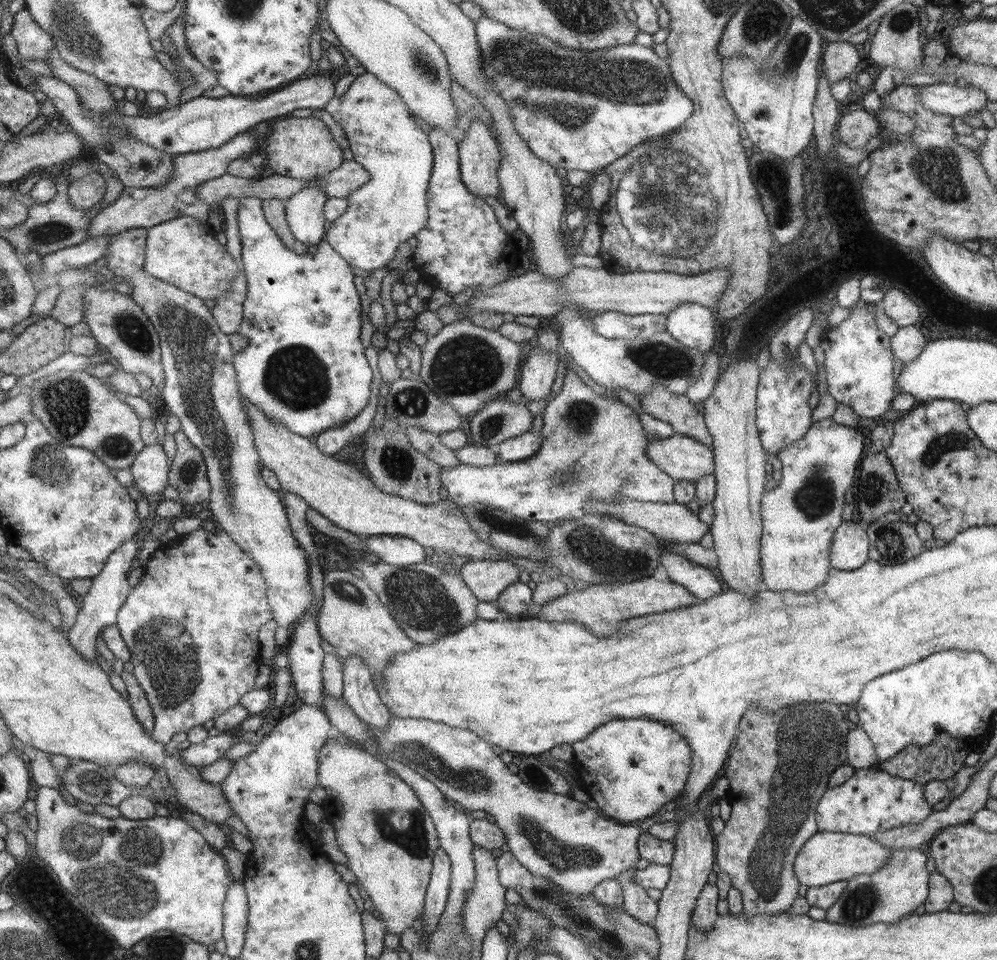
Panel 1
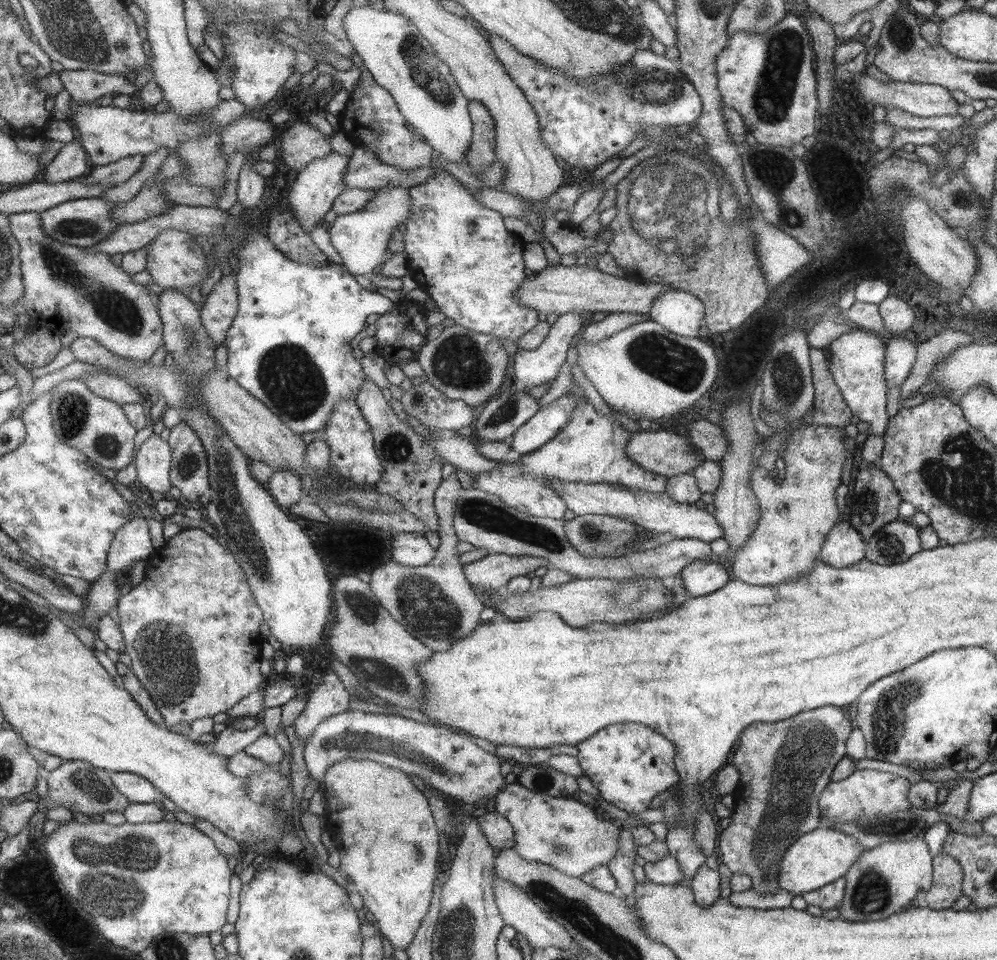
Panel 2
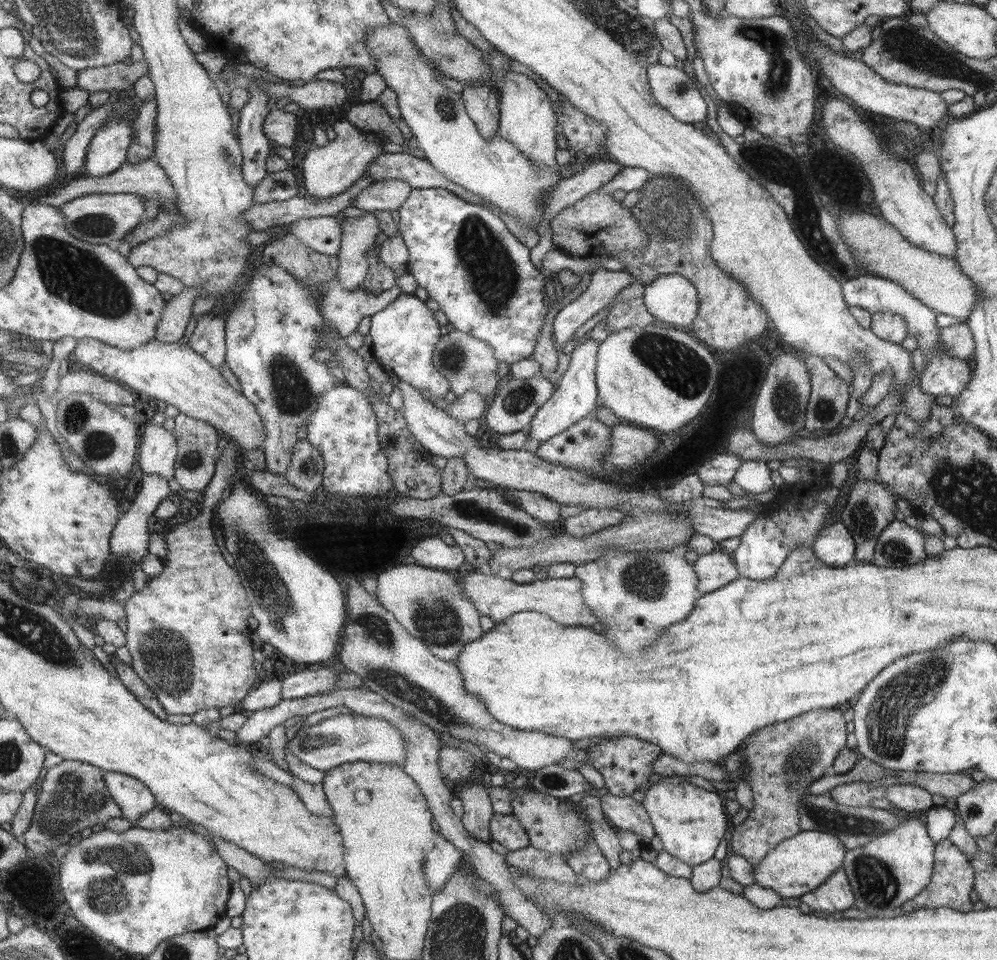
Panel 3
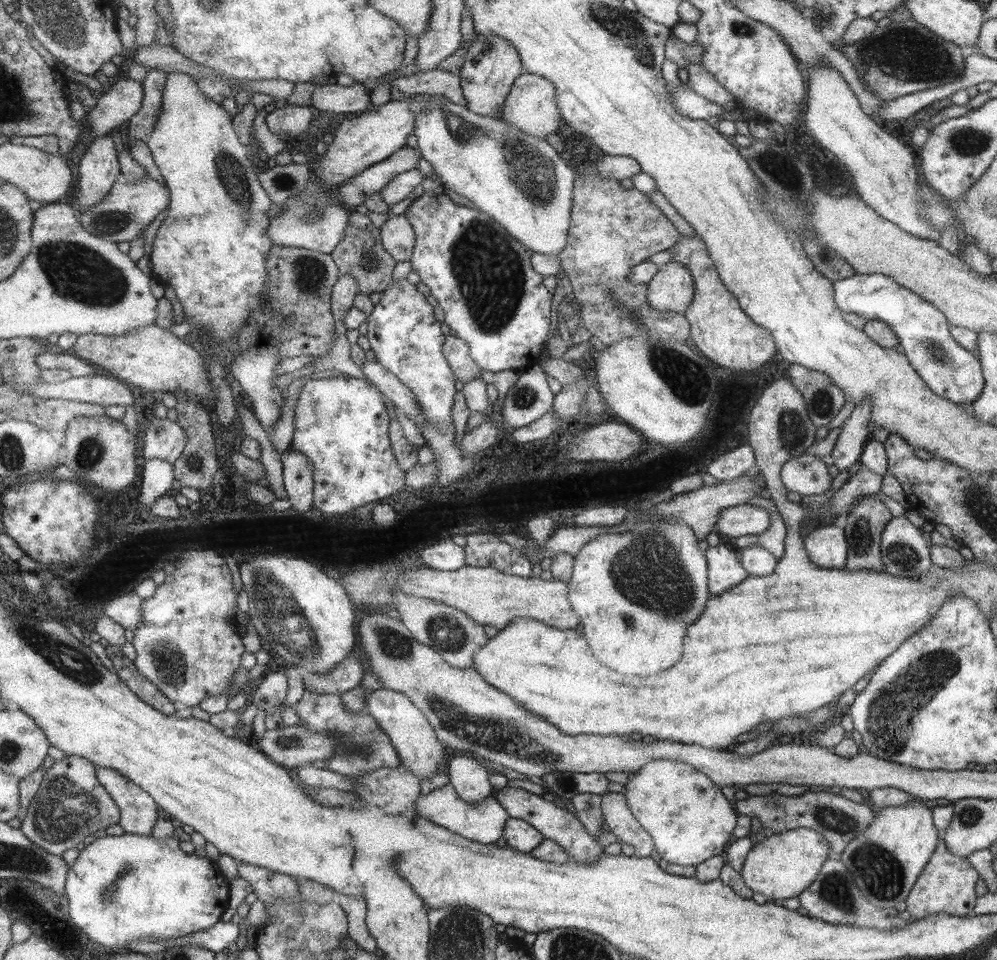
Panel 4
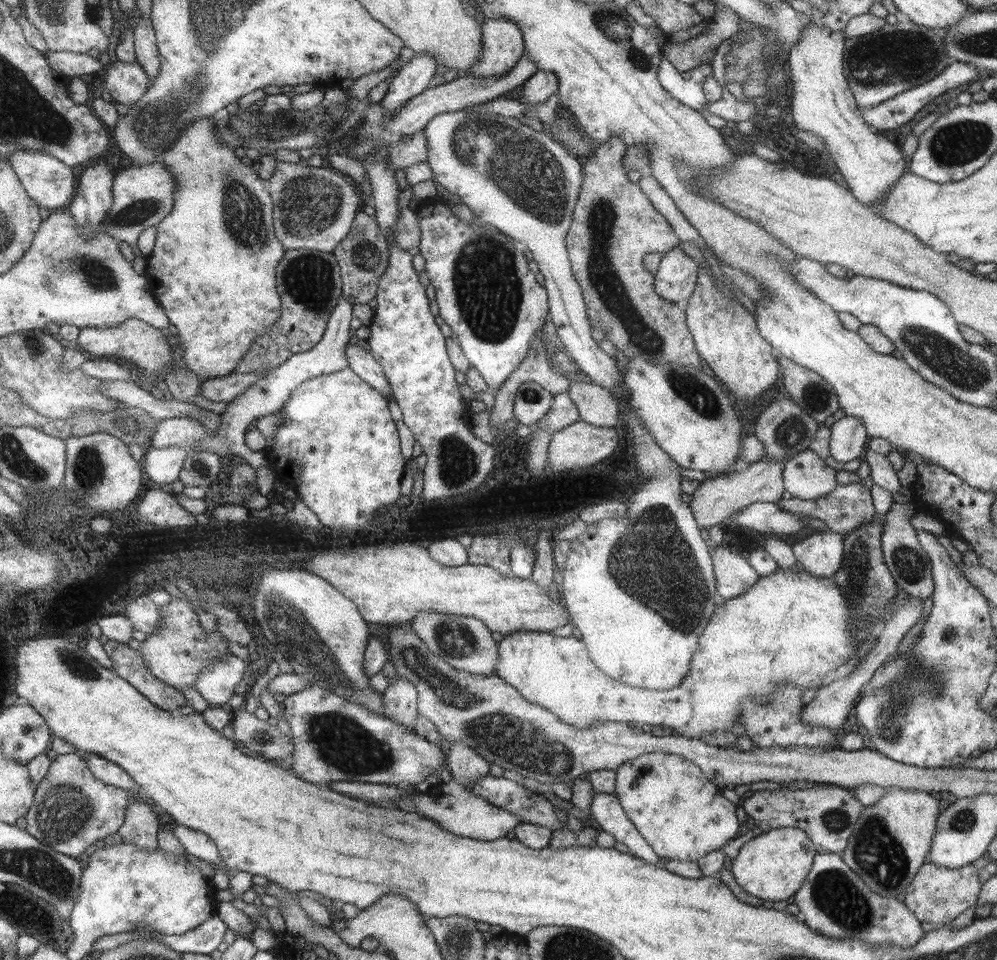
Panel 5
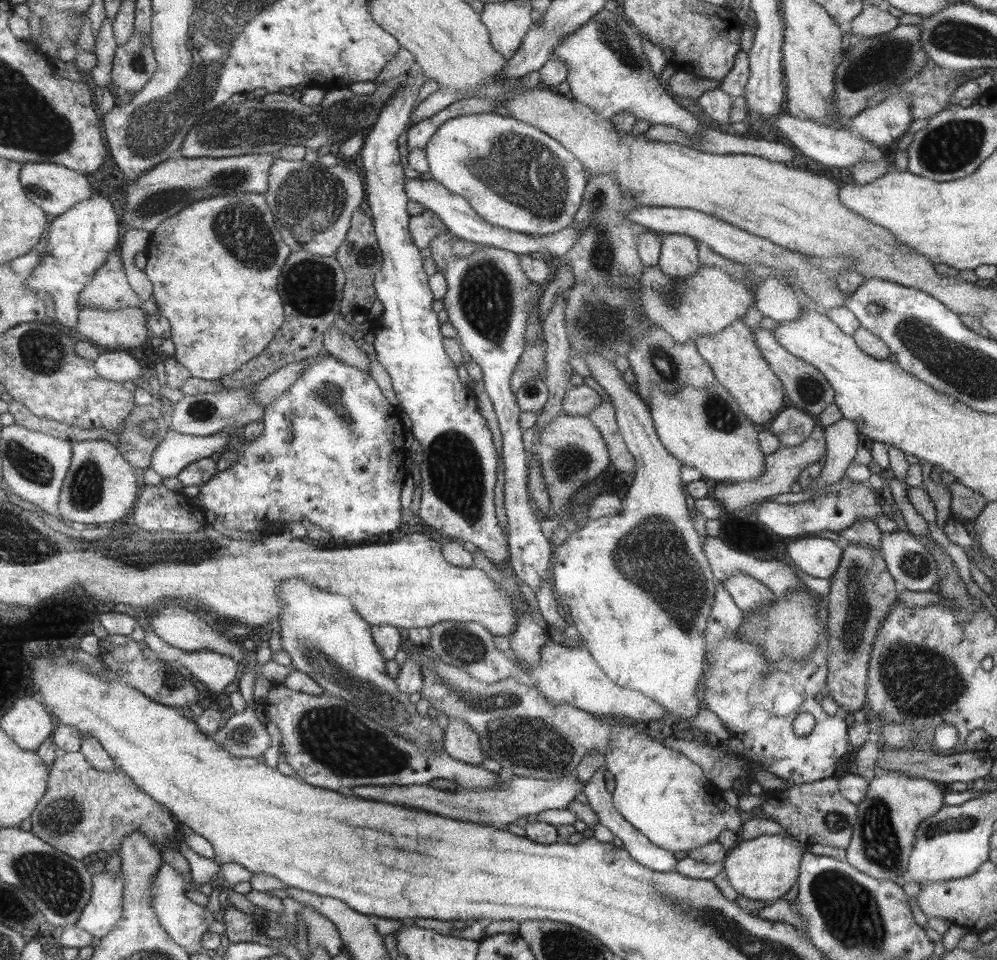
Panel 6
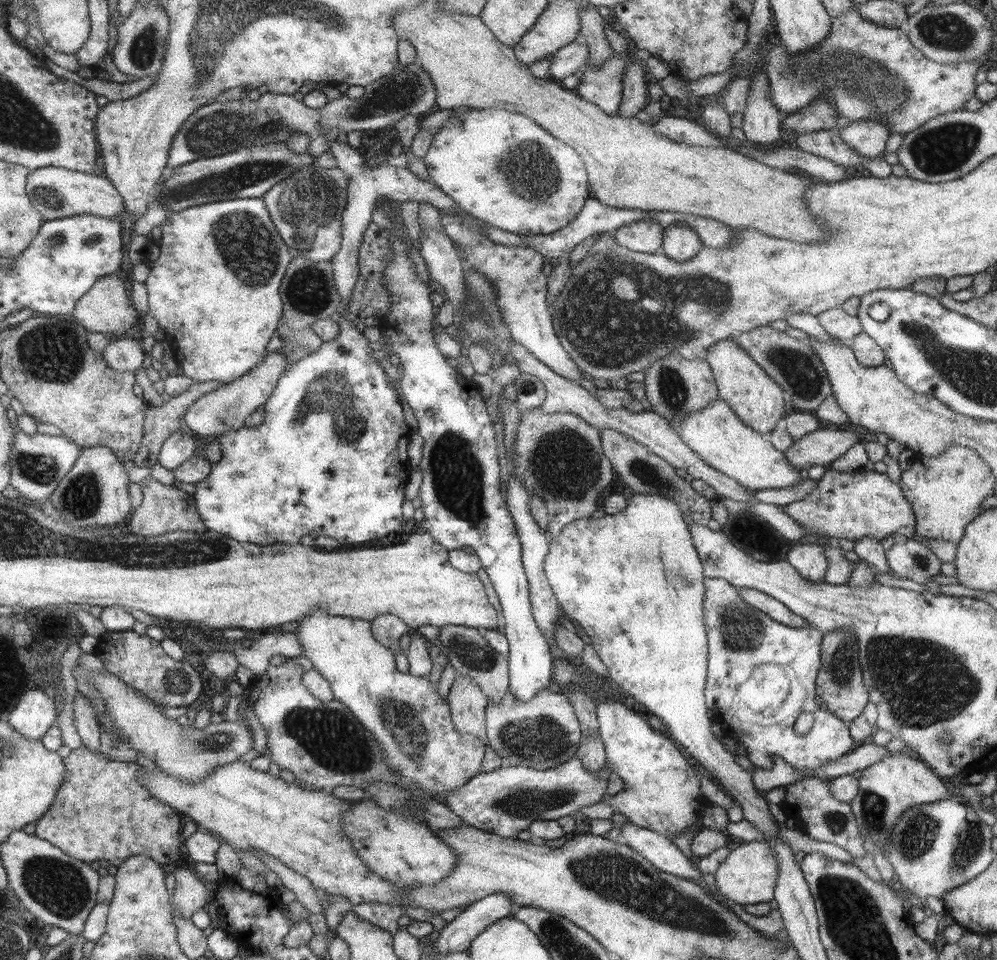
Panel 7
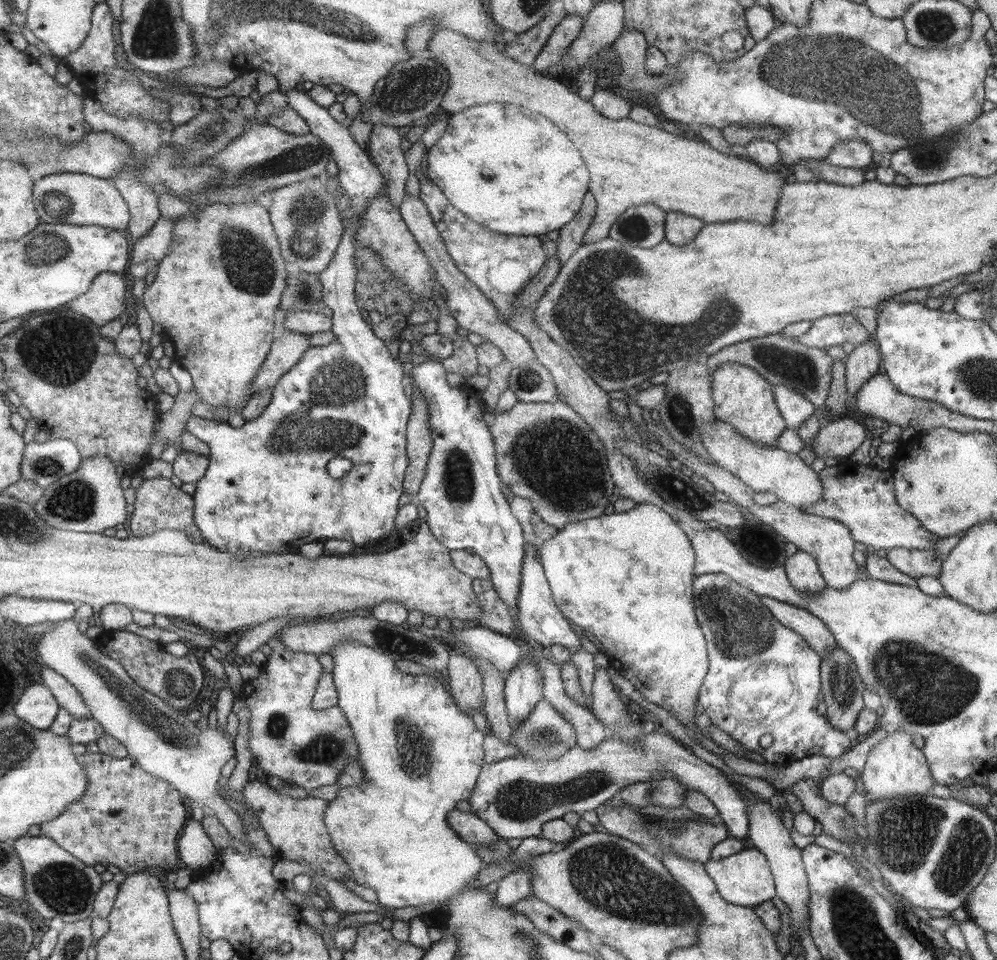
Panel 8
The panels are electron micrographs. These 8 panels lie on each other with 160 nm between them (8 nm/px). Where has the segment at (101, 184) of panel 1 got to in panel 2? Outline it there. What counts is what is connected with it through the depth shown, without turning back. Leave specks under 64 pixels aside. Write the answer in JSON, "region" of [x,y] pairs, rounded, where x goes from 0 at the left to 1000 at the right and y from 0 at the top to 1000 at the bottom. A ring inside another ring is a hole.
{"region":[[[139,160],[95,174],[88,183],[84,184],[84,190],[87,192],[104,192],[106,196],[119,194],[119,192],[127,190],[133,181],[137,181],[137,178],[143,171],[144,165],[144,160]]]}

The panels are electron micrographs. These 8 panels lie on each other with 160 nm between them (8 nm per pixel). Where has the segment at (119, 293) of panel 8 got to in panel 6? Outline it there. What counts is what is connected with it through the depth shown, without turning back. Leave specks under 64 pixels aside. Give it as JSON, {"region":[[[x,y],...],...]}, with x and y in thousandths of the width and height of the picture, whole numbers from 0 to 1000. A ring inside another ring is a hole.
{"region":[[[129,321],[119,324],[103,324],[103,322],[80,322],[78,346],[85,354],[99,361],[103,366],[125,366],[126,363],[141,363],[150,355],[151,343],[149,330],[143,323]]]}

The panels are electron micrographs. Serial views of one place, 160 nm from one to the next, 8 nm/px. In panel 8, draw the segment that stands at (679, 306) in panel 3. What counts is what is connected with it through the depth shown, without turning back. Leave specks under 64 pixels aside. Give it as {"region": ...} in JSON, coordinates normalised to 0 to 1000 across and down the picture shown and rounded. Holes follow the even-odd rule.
{"region":[[[670,221],[666,227],[666,250],[675,256],[691,254],[702,242],[704,231],[688,223]]]}

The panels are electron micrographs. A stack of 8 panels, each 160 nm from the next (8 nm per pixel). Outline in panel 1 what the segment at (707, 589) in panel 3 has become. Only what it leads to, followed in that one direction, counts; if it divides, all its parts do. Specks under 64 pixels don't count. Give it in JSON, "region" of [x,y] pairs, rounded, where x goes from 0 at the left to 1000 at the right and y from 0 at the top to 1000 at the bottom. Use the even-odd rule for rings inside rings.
{"region":[[[665,574],[662,583],[669,597],[669,604],[686,610],[699,625],[706,626],[724,617],[719,602],[711,594],[690,585],[679,575]]]}

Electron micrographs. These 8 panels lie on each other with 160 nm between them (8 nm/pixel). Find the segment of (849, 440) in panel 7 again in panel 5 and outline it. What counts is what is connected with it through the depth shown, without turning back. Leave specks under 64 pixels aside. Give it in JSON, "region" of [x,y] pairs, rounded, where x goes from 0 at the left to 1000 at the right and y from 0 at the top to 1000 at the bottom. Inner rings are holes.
{"region":[[[763,479],[750,483],[740,491],[721,496],[711,495],[693,514],[691,521],[694,539],[698,540],[699,548],[702,548],[703,552],[709,552],[714,548],[722,547],[723,542],[741,533],[746,527],[762,523],[776,524],[783,520],[782,517],[787,511],[783,500],[785,486],[786,481]]]}

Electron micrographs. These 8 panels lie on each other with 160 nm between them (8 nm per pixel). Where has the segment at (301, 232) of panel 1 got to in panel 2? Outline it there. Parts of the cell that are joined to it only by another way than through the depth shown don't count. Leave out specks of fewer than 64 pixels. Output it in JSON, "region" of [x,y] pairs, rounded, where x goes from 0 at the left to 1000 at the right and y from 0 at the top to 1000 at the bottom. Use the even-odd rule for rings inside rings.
{"region":[[[333,158],[326,165],[318,165],[311,168],[304,177],[296,181],[294,192],[288,204],[288,216],[291,216],[292,224],[298,230],[302,240],[309,245],[315,238],[319,236],[319,231],[325,231],[326,221],[330,221],[333,210],[340,205],[346,193],[343,189],[349,164]]]}

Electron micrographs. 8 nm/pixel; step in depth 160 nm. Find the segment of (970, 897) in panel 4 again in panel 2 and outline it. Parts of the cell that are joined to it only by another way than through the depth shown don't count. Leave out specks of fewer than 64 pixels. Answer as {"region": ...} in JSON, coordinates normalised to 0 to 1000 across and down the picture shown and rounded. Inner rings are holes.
{"region":[[[944,884],[943,889],[936,895],[936,927],[931,927],[926,933],[924,942],[933,948],[954,947],[954,942],[966,932],[966,915],[964,903]]]}

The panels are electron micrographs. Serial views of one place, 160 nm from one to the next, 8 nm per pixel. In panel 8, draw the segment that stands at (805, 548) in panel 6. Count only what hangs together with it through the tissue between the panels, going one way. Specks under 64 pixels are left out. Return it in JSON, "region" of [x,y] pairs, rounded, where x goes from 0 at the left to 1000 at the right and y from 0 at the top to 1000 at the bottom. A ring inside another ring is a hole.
{"region":[[[798,572],[788,581],[785,592],[790,605],[804,618],[819,619],[829,610],[819,590],[818,582],[807,574]]]}

